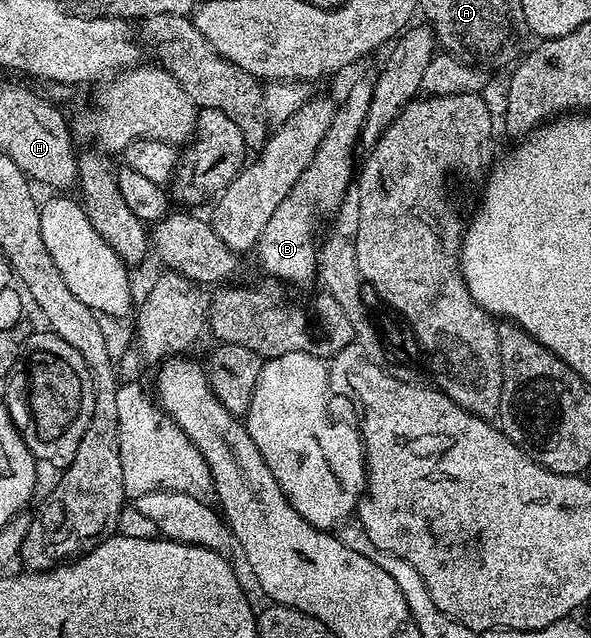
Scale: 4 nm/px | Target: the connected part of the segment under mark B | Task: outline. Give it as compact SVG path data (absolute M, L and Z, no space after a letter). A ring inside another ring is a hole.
M372 82L357 83L345 95L345 104L338 106L333 114L331 129L323 137L311 165L295 181L291 193L279 201L279 209L271 213L267 229L259 237L255 255L261 258L261 267L269 275L274 275L282 284L309 283L318 278L318 244L313 244L313 226L317 215L333 215L341 207L345 194L350 194L355 183L353 154L359 148L361 126L367 117L373 93Z

